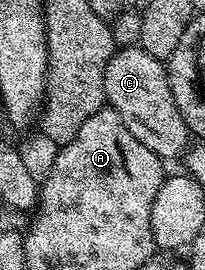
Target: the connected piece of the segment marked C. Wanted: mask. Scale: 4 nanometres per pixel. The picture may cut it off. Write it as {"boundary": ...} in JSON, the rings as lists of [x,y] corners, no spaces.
{"boundary":[[[139,44],[117,48],[108,60],[104,100],[107,108],[118,111],[118,119],[130,127],[130,135],[161,159],[176,157],[189,148],[188,124],[182,119],[182,111],[178,111],[178,103],[174,103],[165,62],[141,49]]]}

